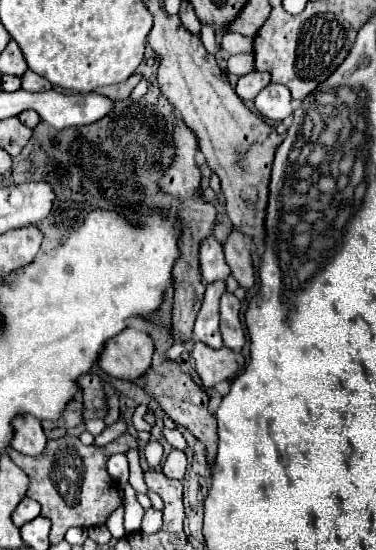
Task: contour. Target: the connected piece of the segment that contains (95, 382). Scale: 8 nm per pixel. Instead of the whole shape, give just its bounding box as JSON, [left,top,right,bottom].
[78,373,108,421]

